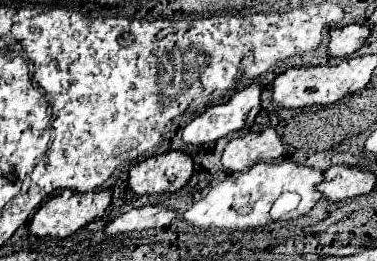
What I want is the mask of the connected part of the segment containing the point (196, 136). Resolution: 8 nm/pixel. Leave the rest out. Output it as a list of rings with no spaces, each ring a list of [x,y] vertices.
[[[250,84],[236,92],[228,102],[210,106],[196,116],[182,134],[186,144],[208,144],[234,130],[250,128],[260,112],[260,84]]]

